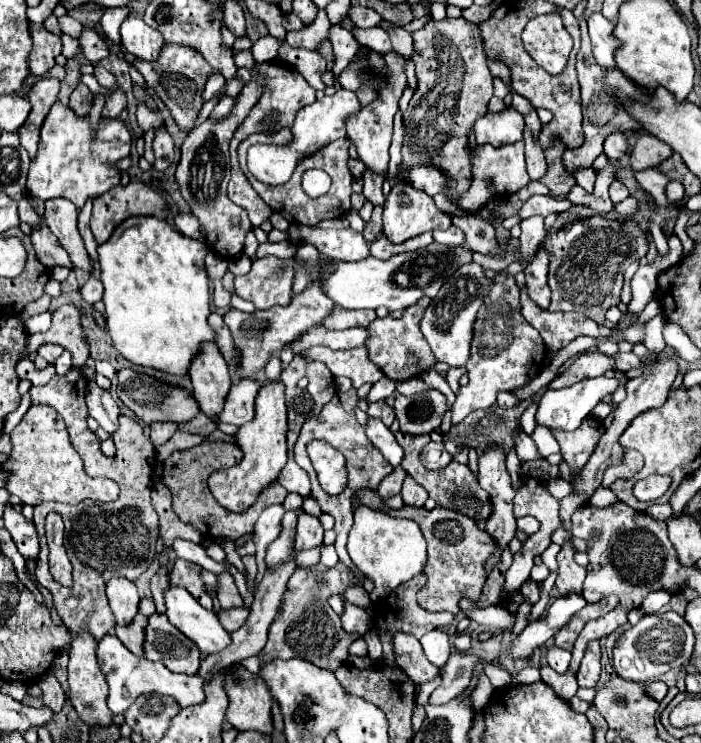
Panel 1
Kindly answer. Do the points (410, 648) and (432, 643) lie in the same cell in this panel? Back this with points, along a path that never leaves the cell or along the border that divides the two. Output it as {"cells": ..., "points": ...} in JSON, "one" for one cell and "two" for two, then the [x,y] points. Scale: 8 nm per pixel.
{"cells":"two","points":[[420,639],[421,646],[423,647],[425,656],[427,656],[427,660],[429,660],[431,664],[434,664],[438,669],[440,669]]}

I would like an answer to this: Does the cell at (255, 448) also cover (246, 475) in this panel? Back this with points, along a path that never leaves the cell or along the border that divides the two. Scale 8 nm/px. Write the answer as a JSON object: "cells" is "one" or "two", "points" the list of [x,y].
{"cells":"one","points":[[258,471]]}

